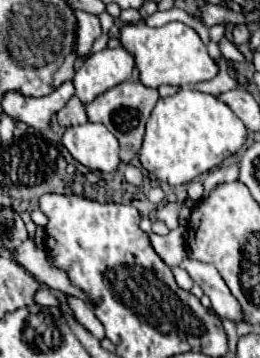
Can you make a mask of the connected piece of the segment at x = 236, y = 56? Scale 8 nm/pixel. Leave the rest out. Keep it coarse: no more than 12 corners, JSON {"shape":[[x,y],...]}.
{"shape":[[228,39],[220,41],[220,51],[228,61],[240,63],[244,55]]}

